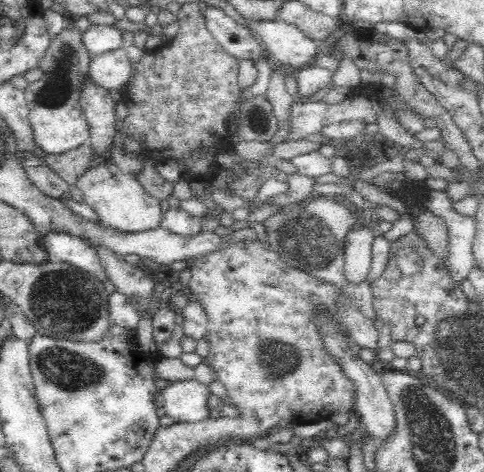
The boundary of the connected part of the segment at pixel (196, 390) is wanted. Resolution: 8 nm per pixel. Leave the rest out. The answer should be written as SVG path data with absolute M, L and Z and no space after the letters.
M197 379L172 382L161 391L164 409L175 423L199 422L209 418L208 400L212 397L208 384Z

